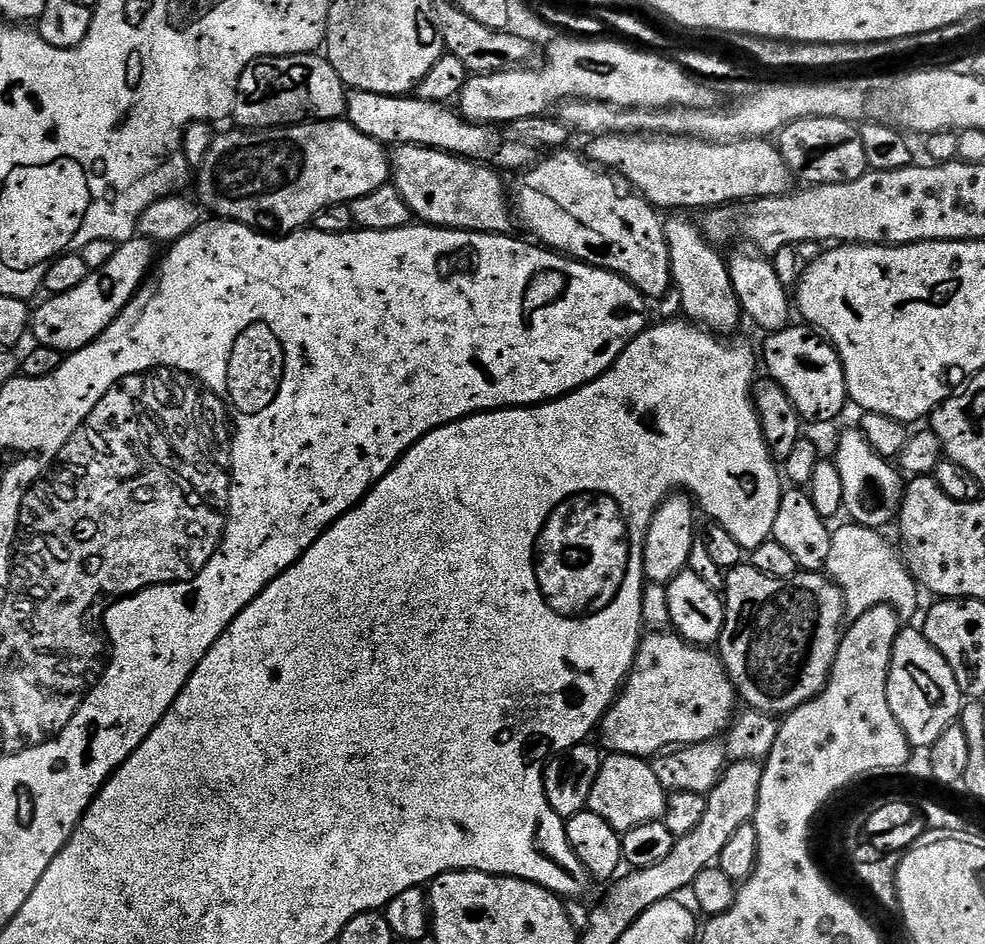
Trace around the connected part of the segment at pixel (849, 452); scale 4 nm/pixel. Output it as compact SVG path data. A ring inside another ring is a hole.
M858 430L841 434L834 459L838 474L842 474L844 512L852 515L849 517L862 527L880 530L884 528L883 524L891 520L893 523L897 519L902 499L901 473L883 456L879 456Z

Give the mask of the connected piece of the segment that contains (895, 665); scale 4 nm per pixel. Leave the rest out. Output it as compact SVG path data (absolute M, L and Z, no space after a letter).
M914 626L901 627L898 638L892 647L892 661L888 671L888 701L890 710L894 710L894 718L902 726L909 744L913 749L931 749L938 738L942 738L942 730L957 723L962 707L962 697L958 690L958 682L954 682L954 670L946 666L946 658L930 646L923 631Z

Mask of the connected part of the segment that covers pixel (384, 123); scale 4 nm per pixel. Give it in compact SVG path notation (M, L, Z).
M349 91L346 119L362 134L374 138L379 144L416 144L419 148L437 148L439 152L449 152L452 156L462 156L466 160L492 162L500 170L509 168L512 174L527 169L533 163L534 152L516 140L505 139L493 125L475 124L453 110L448 104L435 104L417 100L415 95L387 96L373 92Z

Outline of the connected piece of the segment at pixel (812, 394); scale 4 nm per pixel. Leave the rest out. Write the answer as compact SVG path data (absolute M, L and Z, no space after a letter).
M789 326L781 332L765 335L762 364L768 367L770 379L786 390L786 398L794 402L794 410L798 410L801 421L828 424L843 410L844 404L849 403L846 374L834 345L815 328L803 327Z

